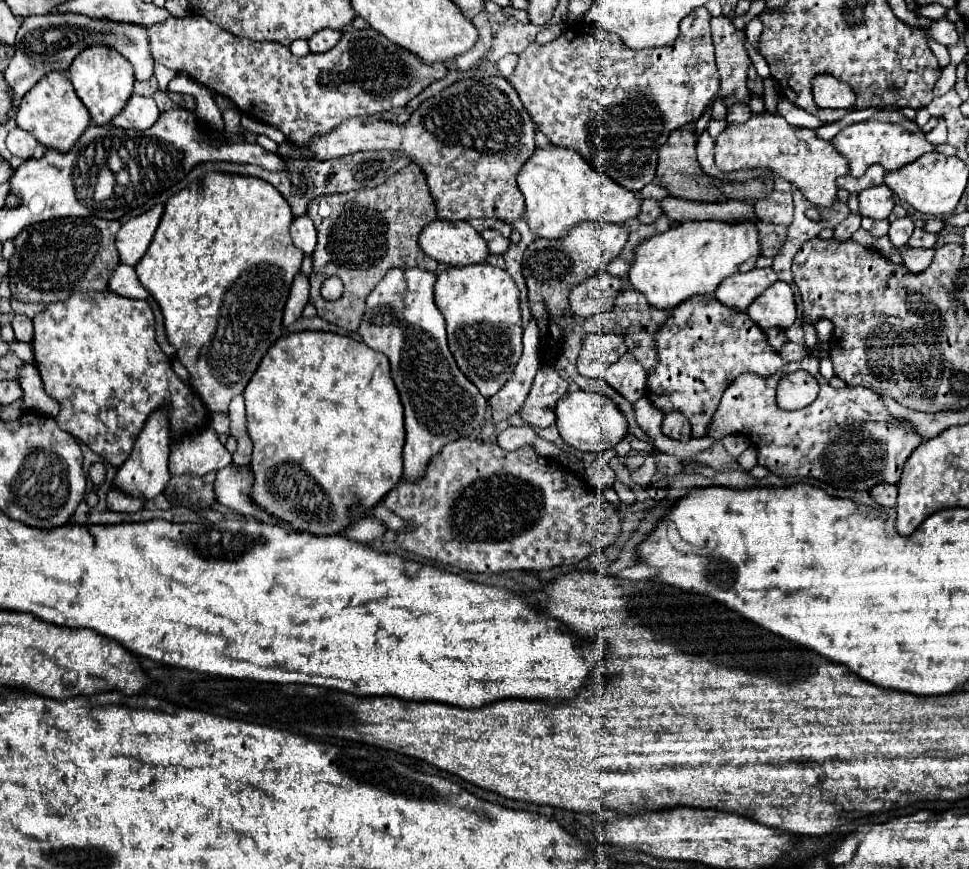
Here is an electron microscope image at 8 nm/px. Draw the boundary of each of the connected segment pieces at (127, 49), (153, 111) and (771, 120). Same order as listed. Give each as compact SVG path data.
M49 13L41 17L25 17L23 25L17 33L15 43L15 55L5 69L5 81L11 91L11 105L13 109L19 107L21 97L49 71L65 71L69 69L71 61L89 45L107 45L115 51L119 51L135 69L137 81L149 81L153 77L153 57L149 53L147 33L139 25L129 23L115 23L107 19L91 19L85 15L73 15L73 13Z
M133 95L127 105L123 107L123 111L111 119L111 125L115 127L123 127L123 129L149 129L159 117L159 109L153 101L153 97L141 97L141 95Z
M751 113L751 119L745 123L727 123L725 131L715 139L715 163L723 171L735 171L743 167L767 167L779 173L783 179L789 183L797 185L797 189L815 205L815 207L831 207L837 199L837 177L849 173L849 163L847 159L835 149L831 141L821 141L815 131L803 129L803 127L793 127L789 125L779 113Z

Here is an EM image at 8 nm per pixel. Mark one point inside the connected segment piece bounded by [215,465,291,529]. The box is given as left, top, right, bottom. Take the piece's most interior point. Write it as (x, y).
(232, 484)

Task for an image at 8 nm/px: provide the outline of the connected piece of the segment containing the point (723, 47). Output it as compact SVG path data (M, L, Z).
M719 15L711 19L711 35L721 75L721 89L717 95L723 97L727 105L733 105L737 101L747 103L747 69L751 61L745 53L745 33L735 29L731 19Z

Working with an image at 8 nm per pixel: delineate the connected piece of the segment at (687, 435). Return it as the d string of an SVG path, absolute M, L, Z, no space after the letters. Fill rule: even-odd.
M669 413L663 417L663 433L669 439L677 439L677 441L691 439L691 427L687 425L687 419L681 413Z

